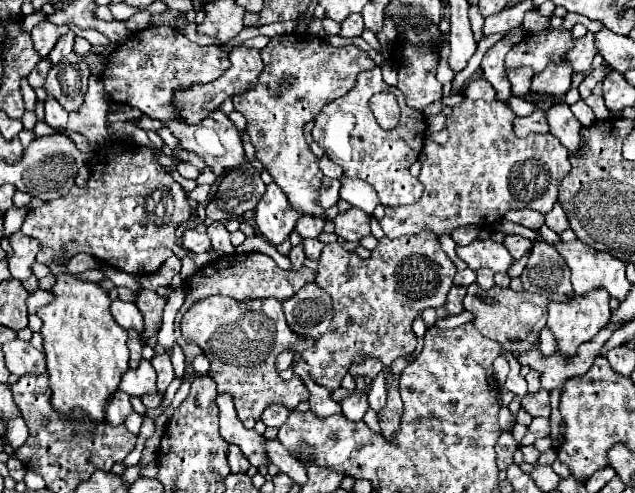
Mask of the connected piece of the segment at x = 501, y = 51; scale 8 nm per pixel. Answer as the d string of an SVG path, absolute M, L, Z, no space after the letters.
M514 28L510 36L506 36L504 40L500 40L498 44L494 44L482 60L482 76L494 86L496 90L496 100L498 102L508 102L512 96L510 90L510 82L506 78L506 68L504 68L504 58L510 52L510 48L514 44L518 44L524 38L522 28Z

